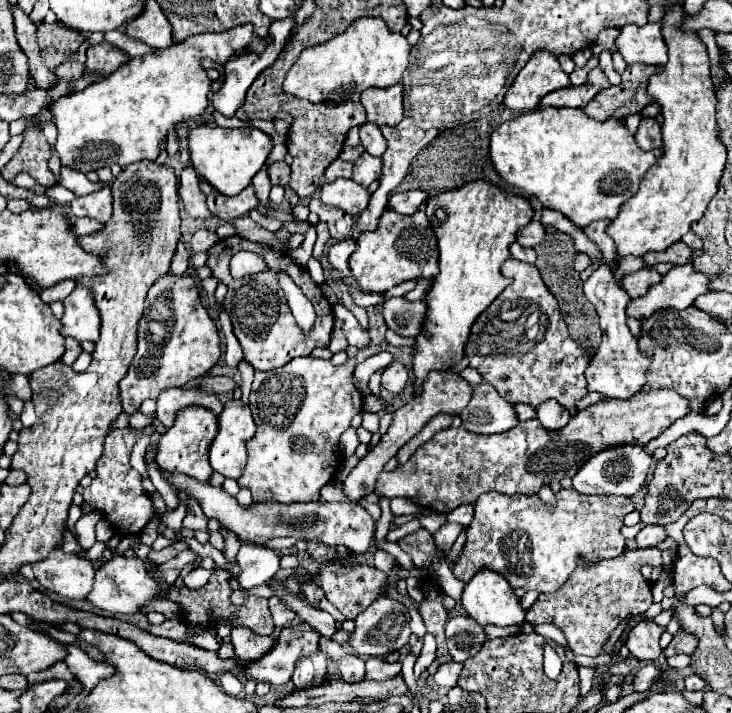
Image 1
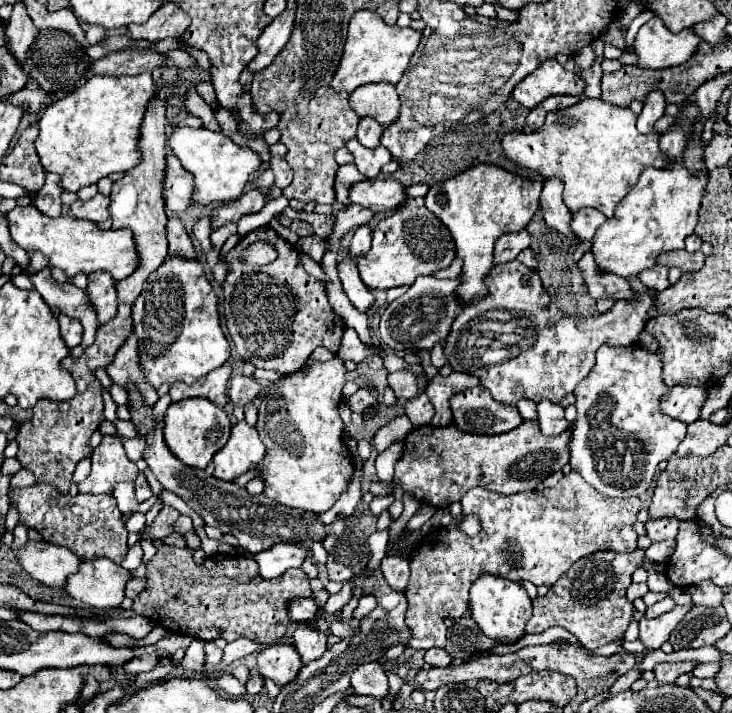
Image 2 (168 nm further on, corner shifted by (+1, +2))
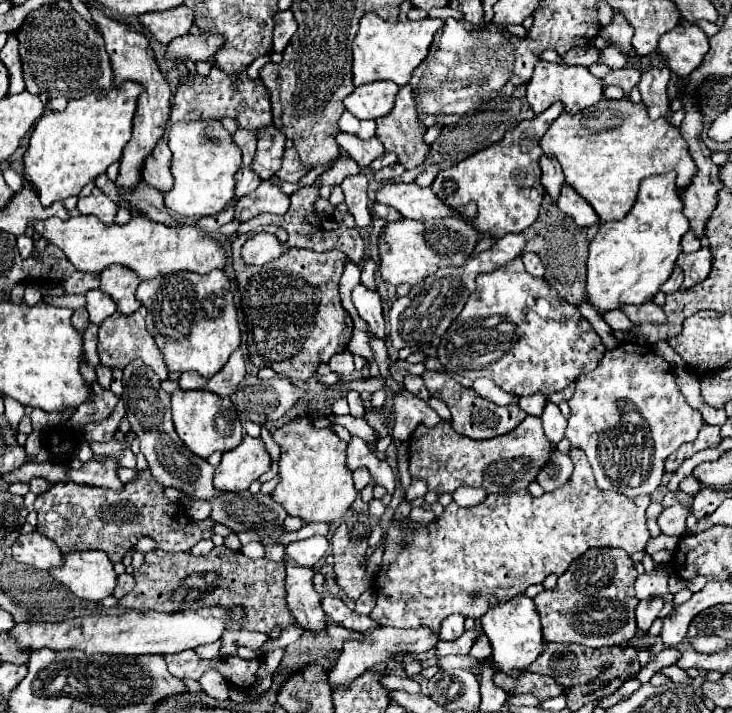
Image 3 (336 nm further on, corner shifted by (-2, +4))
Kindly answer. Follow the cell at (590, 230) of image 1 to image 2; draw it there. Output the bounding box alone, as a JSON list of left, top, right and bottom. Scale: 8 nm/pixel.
[570,209,606,241]

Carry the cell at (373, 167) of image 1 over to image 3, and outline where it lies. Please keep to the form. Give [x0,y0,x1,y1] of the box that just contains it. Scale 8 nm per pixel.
[337,133,385,167]

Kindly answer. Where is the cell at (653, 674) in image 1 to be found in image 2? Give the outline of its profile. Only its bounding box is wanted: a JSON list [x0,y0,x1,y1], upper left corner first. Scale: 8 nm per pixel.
[654,661,698,683]

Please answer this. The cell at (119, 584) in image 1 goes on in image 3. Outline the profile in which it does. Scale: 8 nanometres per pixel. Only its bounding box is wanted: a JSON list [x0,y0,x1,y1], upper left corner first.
[49,551,117,601]

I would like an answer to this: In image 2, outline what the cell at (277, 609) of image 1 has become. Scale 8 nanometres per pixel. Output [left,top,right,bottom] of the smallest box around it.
[288,599,320,623]

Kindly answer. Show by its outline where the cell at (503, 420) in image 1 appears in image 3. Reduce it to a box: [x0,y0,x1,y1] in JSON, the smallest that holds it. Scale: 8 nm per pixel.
[423,371,527,439]

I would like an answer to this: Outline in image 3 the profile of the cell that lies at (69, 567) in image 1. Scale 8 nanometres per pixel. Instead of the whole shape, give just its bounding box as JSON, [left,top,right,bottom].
[11,531,65,571]

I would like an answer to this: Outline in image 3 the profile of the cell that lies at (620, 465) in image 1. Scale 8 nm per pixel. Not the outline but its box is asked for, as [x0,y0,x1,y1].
[565,343,703,497]

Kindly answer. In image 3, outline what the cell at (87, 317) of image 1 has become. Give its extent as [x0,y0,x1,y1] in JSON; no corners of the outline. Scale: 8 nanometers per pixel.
[99,265,141,315]

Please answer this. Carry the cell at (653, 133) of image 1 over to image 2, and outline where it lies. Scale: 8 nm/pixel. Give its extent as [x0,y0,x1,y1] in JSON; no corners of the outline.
[638,91,666,133]

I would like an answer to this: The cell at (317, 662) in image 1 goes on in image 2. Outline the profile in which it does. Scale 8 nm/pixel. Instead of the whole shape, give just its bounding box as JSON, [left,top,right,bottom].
[294,623,326,663]

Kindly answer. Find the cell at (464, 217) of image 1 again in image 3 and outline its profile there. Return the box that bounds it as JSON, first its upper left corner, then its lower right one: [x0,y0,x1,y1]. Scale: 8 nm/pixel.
[431,101,563,239]

